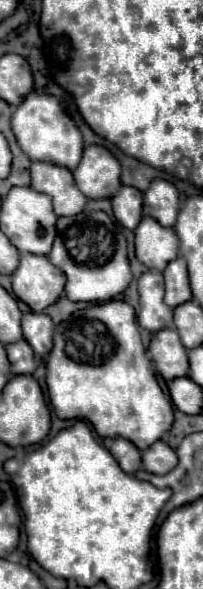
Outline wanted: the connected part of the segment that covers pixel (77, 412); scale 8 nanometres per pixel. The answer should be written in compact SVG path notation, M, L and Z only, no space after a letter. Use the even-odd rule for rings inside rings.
M126 301L94 305L56 327L54 349L46 365L46 385L58 417L88 419L100 437L126 437L138 449L146 449L172 427L172 405L156 381L140 339L136 313ZM98 345L110 345L110 351L94 351Z

